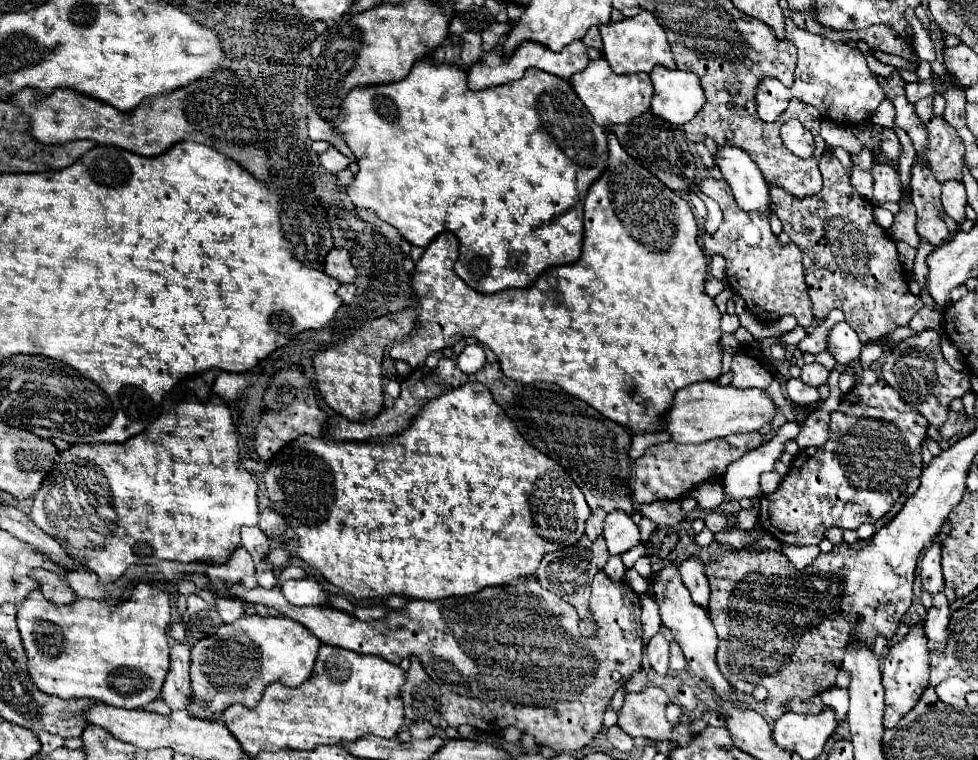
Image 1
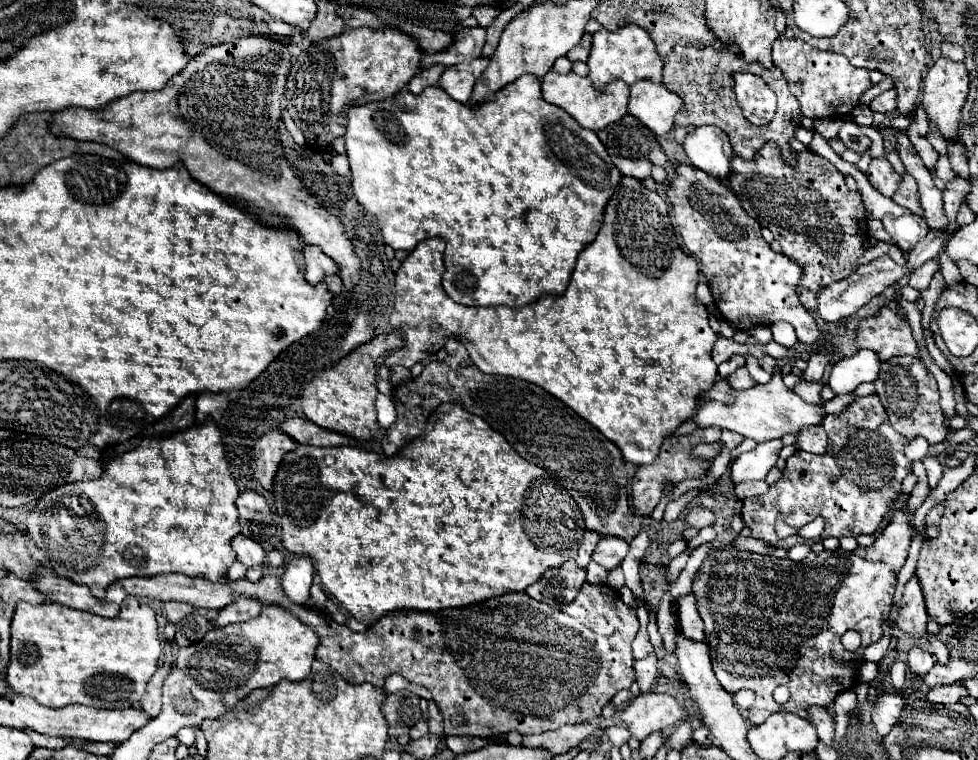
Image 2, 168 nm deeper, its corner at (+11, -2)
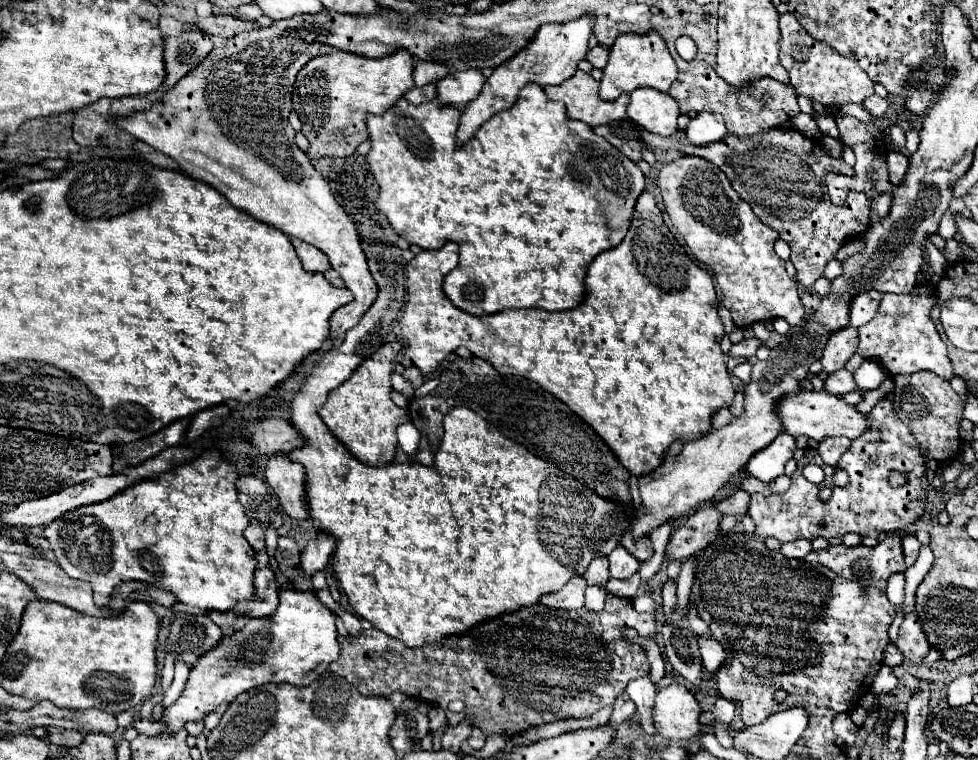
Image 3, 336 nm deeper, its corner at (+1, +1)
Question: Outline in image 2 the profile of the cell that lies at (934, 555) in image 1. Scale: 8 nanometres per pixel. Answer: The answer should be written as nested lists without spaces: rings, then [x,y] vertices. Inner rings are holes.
[[[912,576],[904,588],[902,600],[898,602],[896,626],[912,638],[922,638],[926,632],[926,624],[928,624],[928,616],[926,616],[924,596],[920,592],[918,578]]]

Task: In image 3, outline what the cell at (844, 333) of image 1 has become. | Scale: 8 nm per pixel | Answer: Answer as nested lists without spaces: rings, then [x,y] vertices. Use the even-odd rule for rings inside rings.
[[[680,157],[660,169],[658,187],[666,213],[692,255],[714,271],[722,305],[732,313],[736,327],[744,329],[752,323],[778,317],[786,319],[792,327],[804,325],[806,311],[800,303],[796,281],[788,277],[784,261],[774,251],[778,233],[758,221],[746,201],[732,199],[736,191],[724,171],[702,157]]]

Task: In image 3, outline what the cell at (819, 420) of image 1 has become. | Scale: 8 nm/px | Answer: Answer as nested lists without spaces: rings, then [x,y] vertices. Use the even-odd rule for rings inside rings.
[[[828,437],[828,439],[820,441],[818,453],[820,453],[820,457],[822,457],[822,461],[826,465],[836,467],[838,461],[840,461],[840,457],[842,457],[842,453],[848,451],[848,447],[850,447],[848,437]]]

